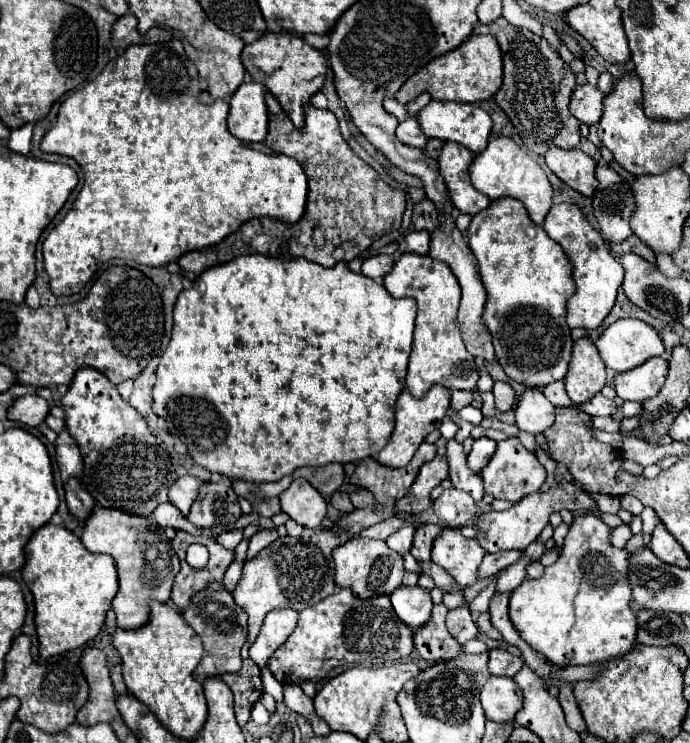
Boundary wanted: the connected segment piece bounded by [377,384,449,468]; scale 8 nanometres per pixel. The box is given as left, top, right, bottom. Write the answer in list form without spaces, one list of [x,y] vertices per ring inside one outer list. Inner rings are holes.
[[[435,384],[423,398],[413,398],[407,390],[403,390],[395,402],[395,430],[387,442],[387,446],[379,452],[377,462],[389,468],[403,468],[413,458],[419,444],[425,440],[427,434],[431,434],[435,428],[441,426],[441,420],[445,418],[445,412],[449,408],[449,390]]]

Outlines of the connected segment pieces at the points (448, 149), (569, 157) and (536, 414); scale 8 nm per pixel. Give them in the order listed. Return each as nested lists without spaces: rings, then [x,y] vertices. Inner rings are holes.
[[[445,142],[439,156],[439,170],[445,178],[453,206],[465,214],[477,214],[491,204],[487,196],[473,188],[469,180],[469,166],[473,162],[473,152],[457,142]]]
[[[553,146],[545,154],[545,162],[569,188],[581,192],[583,196],[593,196],[597,188],[597,164],[591,156],[581,150],[563,150]]]
[[[527,390],[515,408],[517,426],[529,434],[541,434],[555,422],[555,406],[543,396],[541,390]]]

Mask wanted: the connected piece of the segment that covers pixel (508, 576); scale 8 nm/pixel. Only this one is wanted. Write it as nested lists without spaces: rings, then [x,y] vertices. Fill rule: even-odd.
[[[523,556],[517,564],[511,564],[509,568],[505,568],[503,572],[497,574],[497,594],[511,594],[525,578],[525,566],[529,564],[529,560]]]

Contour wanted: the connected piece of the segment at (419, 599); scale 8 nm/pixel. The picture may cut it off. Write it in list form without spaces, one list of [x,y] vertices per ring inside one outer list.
[[[399,586],[399,590],[391,594],[391,604],[395,608],[397,618],[403,624],[407,624],[413,632],[419,630],[423,624],[427,624],[427,620],[431,618],[433,602],[429,590],[423,590],[419,586],[415,588]]]

